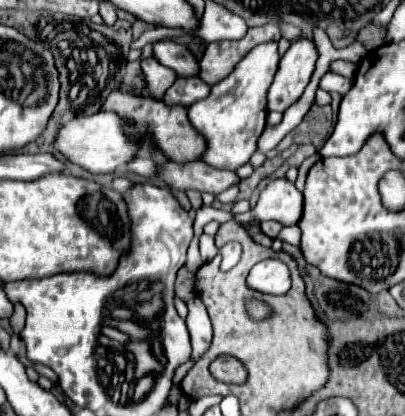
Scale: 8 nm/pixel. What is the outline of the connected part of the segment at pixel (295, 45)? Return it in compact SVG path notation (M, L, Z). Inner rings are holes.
M296 39L280 59L280 69L268 91L268 111L284 113L310 83L318 49L312 39Z

